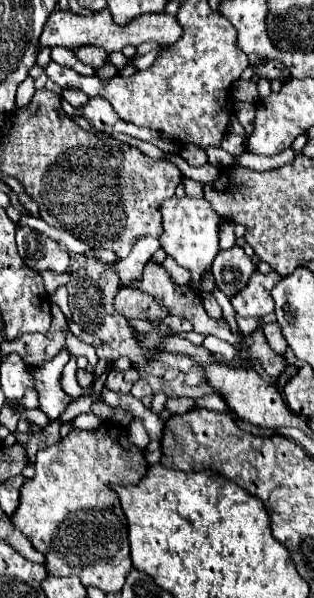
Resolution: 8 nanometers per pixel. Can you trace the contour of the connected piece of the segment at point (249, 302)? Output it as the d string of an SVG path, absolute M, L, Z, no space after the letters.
M255 271L251 275L251 281L243 289L243 293L237 293L231 297L233 309L241 317L263 317L273 311L273 299L271 299L271 287L279 281L279 273L271 271L263 275L261 271Z

